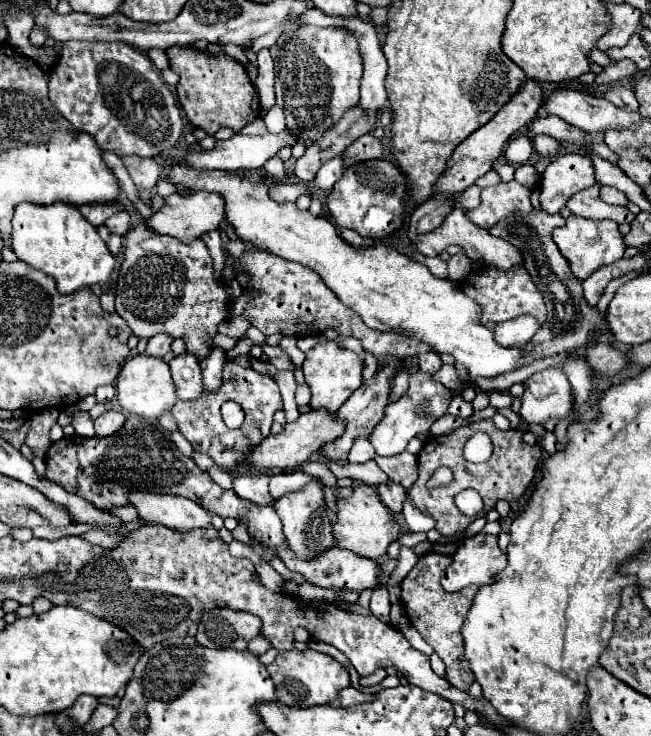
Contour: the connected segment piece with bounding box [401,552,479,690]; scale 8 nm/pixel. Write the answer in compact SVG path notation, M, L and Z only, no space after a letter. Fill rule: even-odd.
M423 554L417 564L413 566L413 570L403 578L401 582L401 600L405 602L405 610L407 610L407 616L411 620L411 624L417 628L417 632L425 638L425 642L439 654L439 658L443 660L445 664L445 678L461 688L461 690L467 690L469 684L475 682L475 676L473 672L469 670L463 670L461 666L461 658L463 658L463 640L461 640L461 624L465 622L465 616L467 616L467 610L471 608L471 602L477 594L477 586L469 586L465 590L459 590L459 592L445 592L439 584L439 578L445 568L451 564L451 556L445 554Z

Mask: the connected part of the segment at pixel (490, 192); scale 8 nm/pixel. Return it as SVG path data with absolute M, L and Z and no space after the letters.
M511 180L507 184L497 184L481 190L481 204L467 212L467 218L479 228L491 228L499 220L511 214L531 212L531 190Z

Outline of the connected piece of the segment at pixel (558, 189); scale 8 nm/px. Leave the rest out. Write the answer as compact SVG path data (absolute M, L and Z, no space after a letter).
M565 154L555 158L541 176L541 208L557 214L567 198L595 184L595 170L589 156Z

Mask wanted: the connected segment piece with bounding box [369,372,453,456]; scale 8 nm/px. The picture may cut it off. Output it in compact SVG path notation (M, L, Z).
M417 372L415 376L411 376L405 398L399 398L397 402L387 404L383 420L377 424L377 428L373 430L373 434L369 438L373 448L375 448L375 452L379 456L395 456L395 454L403 452L407 442L413 436L427 432L431 428L431 424L435 420L439 420L447 412L451 398L453 398L451 392L443 384L437 384L429 374Z

